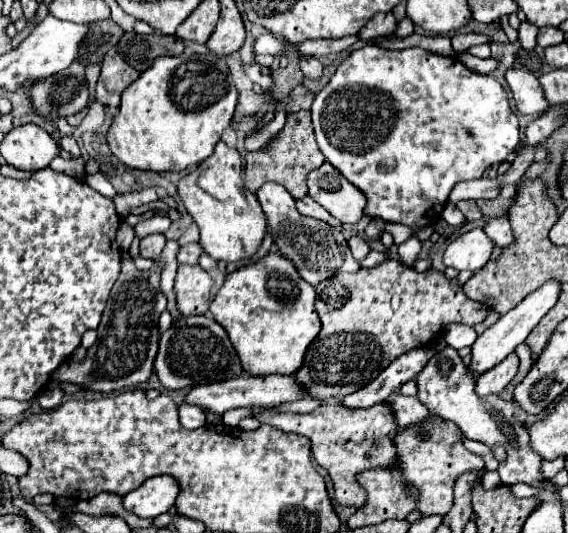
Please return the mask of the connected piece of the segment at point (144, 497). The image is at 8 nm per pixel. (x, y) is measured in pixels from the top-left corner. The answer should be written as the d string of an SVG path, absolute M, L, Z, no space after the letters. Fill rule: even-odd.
M157 475L135 491L129 491L123 497L123 505L139 517L159 517L175 505L177 493L179 481L173 475Z

